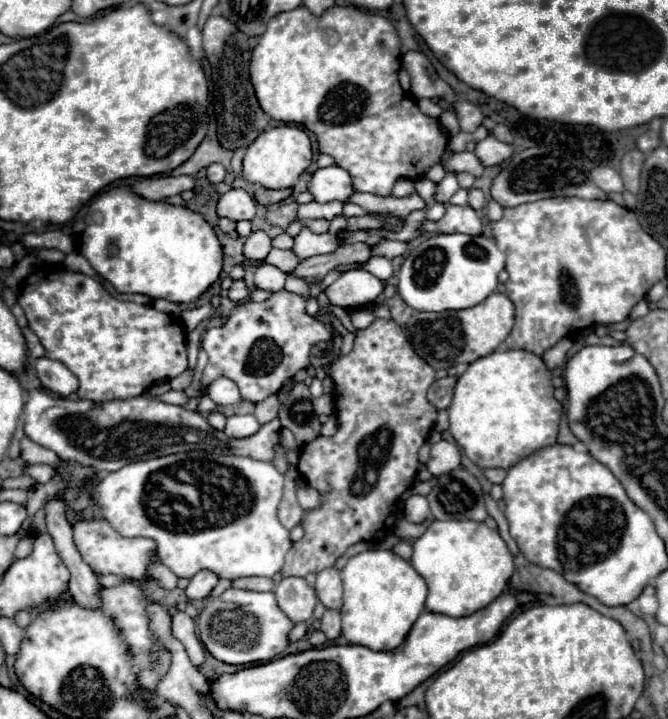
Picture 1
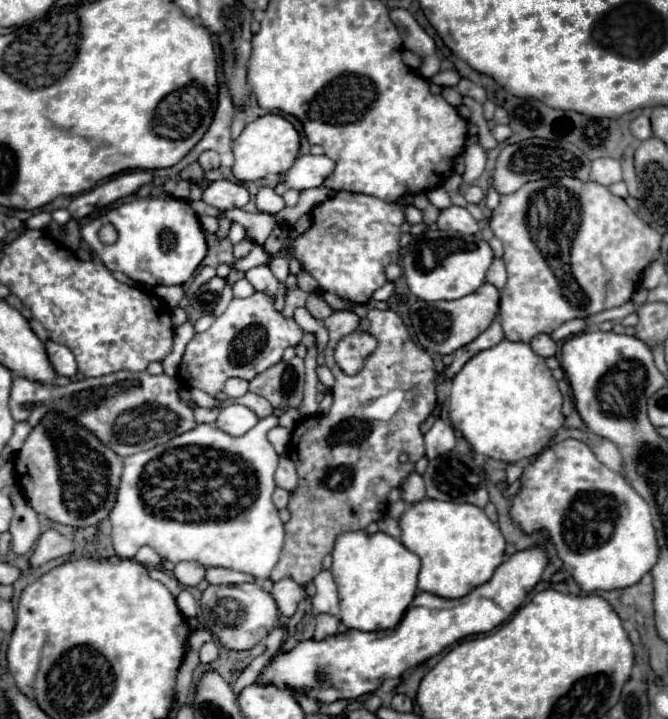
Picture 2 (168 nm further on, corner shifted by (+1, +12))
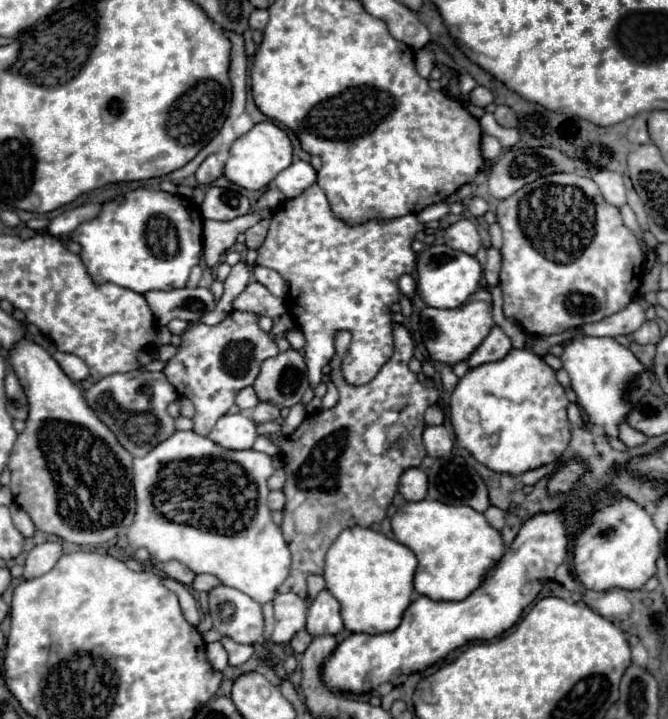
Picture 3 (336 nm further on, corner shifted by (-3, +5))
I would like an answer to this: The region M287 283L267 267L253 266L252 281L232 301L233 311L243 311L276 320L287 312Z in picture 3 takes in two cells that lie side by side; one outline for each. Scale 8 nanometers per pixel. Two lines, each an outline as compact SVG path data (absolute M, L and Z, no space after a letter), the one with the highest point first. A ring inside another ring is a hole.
M254 265L252 267L252 280L260 283L260 286L266 287L274 297L287 297L287 283L284 279L281 279L280 274L277 274L277 271L273 271L273 269Z
M255 280L232 301L233 311L243 311L276 320L287 312L285 298L277 298Z

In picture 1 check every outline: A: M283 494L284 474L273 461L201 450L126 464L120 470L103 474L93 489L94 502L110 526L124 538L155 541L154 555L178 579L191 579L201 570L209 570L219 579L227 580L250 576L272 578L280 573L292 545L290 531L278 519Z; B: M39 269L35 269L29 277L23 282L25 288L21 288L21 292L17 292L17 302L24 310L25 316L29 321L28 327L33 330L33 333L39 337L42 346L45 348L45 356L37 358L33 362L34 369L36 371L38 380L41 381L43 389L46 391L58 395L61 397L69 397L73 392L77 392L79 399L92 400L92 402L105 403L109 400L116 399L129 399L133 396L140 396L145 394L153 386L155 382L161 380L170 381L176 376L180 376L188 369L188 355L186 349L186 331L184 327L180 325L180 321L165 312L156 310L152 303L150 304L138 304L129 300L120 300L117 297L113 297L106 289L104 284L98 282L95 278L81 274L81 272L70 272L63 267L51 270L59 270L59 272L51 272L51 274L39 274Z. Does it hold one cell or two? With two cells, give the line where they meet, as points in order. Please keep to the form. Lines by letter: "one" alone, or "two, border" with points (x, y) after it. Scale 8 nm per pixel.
A: one
B: two, border (44, 356), (58, 359), (78, 379), (76, 391)

